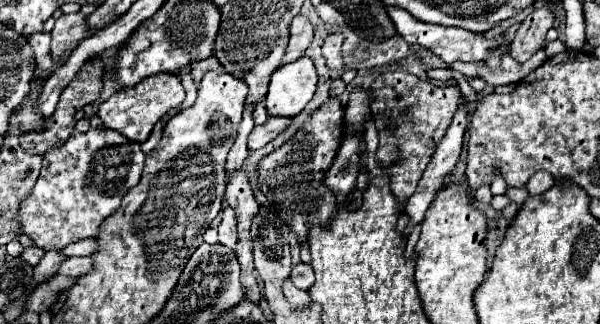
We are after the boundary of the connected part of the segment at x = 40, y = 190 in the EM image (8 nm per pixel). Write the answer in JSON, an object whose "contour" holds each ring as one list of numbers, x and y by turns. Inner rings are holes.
{"contour":[[89,129,87,133,71,135,59,149,49,151,43,157,41,175,33,187,33,193,23,201,19,209,19,221,23,233,29,235,37,247,45,251,59,251,69,243,77,243,85,237,95,237,103,219,117,211,123,195,135,187,141,179,145,153,139,143,131,143,127,137,113,129],[95,157,113,157,117,169,115,193,107,193,101,185,91,183]]}

